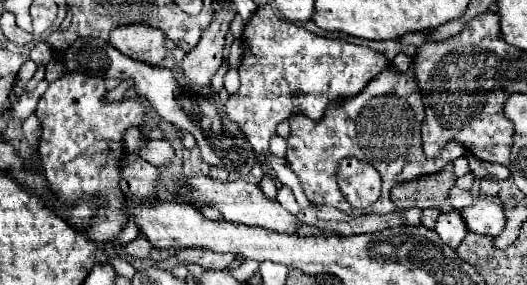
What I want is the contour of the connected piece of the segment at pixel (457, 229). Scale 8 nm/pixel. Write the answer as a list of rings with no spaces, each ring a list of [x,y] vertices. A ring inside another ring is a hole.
[[[453,209],[451,213],[443,213],[437,219],[435,231],[439,231],[439,237],[447,245],[451,245],[455,249],[463,241],[463,237],[467,235],[467,225],[465,225],[465,221],[461,217],[461,211],[459,209]]]

